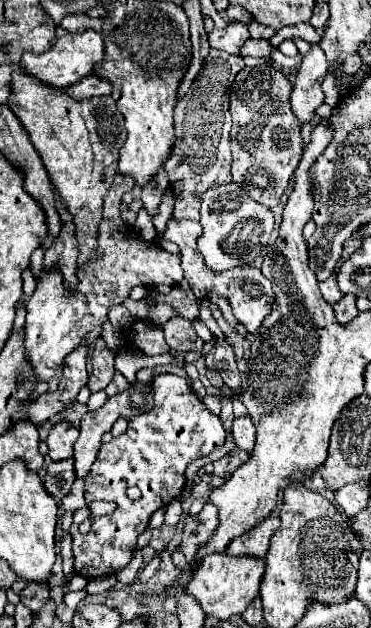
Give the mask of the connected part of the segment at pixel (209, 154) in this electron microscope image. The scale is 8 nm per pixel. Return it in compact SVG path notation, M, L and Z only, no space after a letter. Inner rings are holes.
M210 49L208 57L202 63L200 73L192 81L184 99L176 103L176 143L170 161L166 161L164 169L170 177L170 187L174 191L174 219L192 219L198 221L198 209L202 203L202 195L216 185L230 183L230 127L232 115L228 111L230 103L230 87L238 71L244 67L244 59L240 55L230 55L224 51Z

